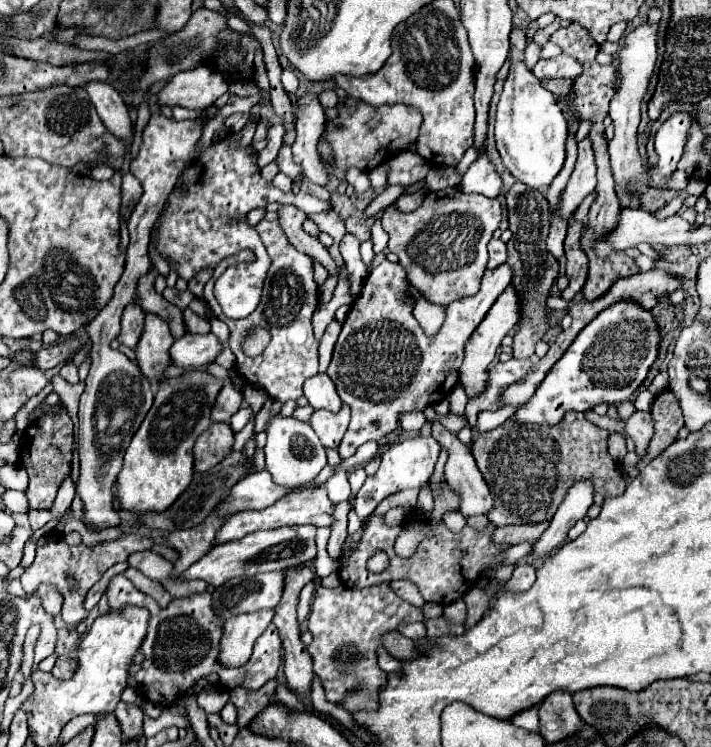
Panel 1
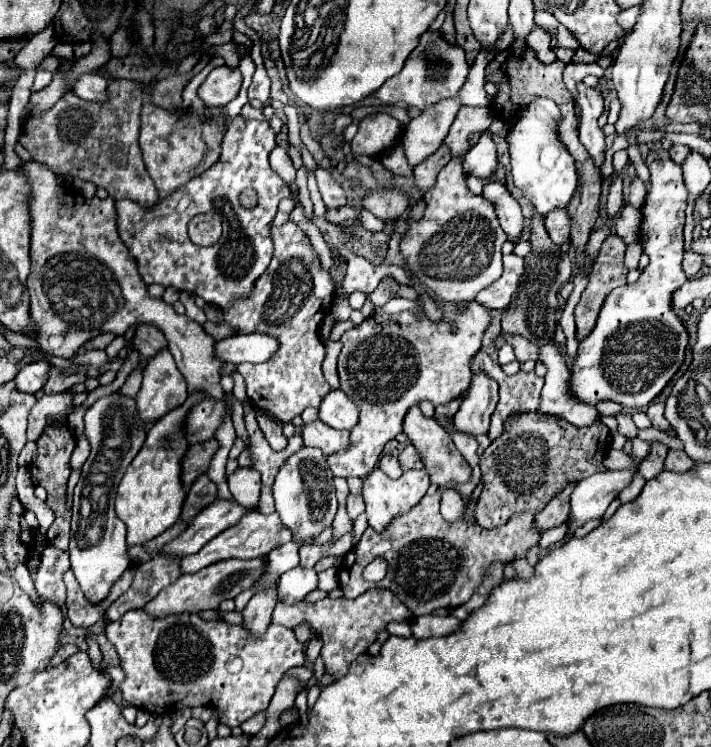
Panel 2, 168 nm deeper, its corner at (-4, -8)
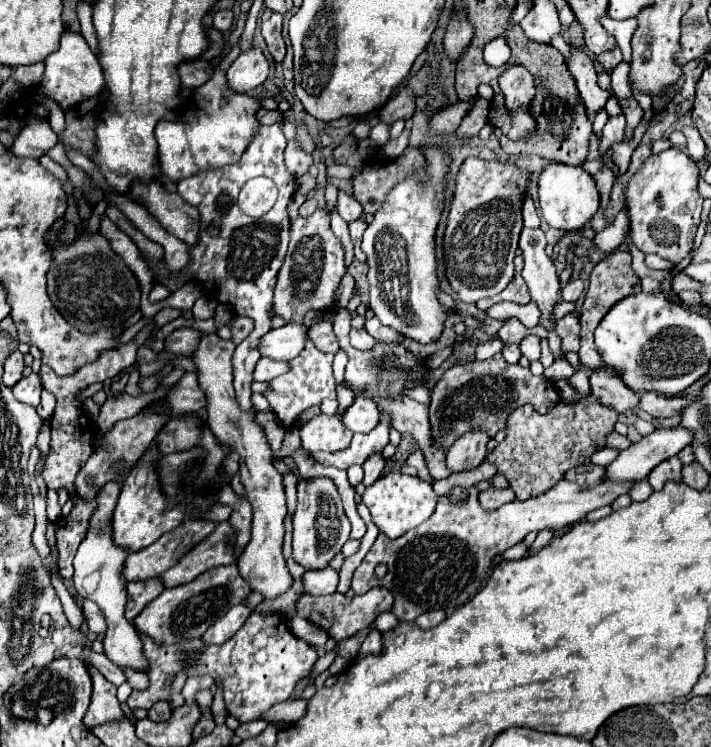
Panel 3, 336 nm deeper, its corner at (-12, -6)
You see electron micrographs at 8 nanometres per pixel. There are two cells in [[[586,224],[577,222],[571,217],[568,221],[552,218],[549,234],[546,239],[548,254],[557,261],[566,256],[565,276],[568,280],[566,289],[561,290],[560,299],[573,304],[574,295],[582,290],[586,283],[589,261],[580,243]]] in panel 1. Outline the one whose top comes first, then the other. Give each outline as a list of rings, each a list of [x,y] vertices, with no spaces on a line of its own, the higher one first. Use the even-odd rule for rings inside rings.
[[[571,217],[568,219],[568,228],[563,243],[566,258],[565,276],[568,280],[566,289],[561,290],[560,299],[573,304],[574,295],[582,290],[586,283],[589,261],[580,243],[582,233],[586,230],[586,224],[577,222]]]
[[[552,218],[549,234],[546,239],[546,250],[548,254],[557,261],[565,255],[563,249],[564,239],[566,237],[568,222],[564,219]]]

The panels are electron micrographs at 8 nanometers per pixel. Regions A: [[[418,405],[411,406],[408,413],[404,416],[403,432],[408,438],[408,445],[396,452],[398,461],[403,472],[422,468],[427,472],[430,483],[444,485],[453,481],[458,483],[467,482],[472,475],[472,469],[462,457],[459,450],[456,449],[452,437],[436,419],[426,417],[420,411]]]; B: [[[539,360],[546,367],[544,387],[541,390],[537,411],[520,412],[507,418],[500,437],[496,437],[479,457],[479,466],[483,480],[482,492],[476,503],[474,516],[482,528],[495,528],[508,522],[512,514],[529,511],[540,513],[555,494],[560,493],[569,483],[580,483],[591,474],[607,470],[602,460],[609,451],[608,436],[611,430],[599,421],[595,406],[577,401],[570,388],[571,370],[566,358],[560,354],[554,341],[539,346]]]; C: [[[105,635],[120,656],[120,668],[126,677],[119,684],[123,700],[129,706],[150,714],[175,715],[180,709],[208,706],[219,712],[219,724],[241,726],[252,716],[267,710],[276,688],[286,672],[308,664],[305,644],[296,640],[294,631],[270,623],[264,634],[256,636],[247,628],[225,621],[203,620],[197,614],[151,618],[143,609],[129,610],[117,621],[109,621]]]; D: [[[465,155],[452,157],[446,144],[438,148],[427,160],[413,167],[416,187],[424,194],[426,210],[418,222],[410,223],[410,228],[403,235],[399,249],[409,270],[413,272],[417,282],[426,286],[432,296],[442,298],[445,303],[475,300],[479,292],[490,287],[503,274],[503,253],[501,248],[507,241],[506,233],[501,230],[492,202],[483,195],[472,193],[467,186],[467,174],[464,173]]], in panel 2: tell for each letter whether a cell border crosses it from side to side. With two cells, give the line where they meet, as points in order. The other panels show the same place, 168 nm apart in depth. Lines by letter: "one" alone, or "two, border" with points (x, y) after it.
A: two, border (409, 442), (418, 454), (422, 467)
B: two, border (537, 411), (556, 415), (577, 426), (591, 424), (597, 420)
C: one
D: two, border (453, 157), (437, 172), (435, 181), (423, 193)

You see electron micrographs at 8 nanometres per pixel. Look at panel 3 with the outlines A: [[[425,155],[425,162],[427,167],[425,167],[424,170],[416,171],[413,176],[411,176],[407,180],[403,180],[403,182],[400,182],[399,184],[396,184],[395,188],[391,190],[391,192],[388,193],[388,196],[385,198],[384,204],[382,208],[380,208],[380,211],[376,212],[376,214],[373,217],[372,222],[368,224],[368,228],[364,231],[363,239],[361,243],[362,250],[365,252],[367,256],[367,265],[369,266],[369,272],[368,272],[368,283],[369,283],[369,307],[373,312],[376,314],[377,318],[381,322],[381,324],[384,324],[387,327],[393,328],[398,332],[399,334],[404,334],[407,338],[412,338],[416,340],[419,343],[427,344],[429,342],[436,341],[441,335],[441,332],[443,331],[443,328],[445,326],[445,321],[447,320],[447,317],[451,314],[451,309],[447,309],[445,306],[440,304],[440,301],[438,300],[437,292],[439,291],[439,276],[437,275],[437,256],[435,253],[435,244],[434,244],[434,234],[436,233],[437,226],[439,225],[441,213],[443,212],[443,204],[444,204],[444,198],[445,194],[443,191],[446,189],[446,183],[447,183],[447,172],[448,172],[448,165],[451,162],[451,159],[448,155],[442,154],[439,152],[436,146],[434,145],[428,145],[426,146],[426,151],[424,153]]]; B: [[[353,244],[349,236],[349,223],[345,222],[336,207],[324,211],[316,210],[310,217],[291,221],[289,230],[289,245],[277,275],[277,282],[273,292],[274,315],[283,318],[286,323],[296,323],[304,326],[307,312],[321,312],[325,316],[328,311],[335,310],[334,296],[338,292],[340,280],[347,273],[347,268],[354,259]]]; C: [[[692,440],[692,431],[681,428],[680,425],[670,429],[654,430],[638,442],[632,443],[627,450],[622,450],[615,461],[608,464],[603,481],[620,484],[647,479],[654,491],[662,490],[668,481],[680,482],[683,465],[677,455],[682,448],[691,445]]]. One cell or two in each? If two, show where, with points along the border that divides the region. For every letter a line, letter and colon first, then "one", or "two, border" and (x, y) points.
A: one
B: two, border (328, 210), (329, 226), (344, 250), (344, 260), (347, 267)
C: two, border (676, 455), (663, 459), (649, 473), (647, 478)

